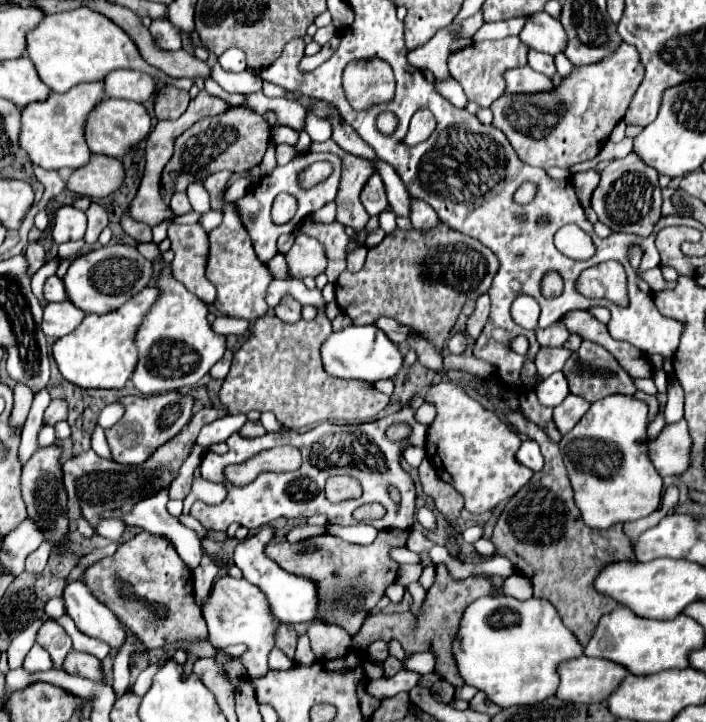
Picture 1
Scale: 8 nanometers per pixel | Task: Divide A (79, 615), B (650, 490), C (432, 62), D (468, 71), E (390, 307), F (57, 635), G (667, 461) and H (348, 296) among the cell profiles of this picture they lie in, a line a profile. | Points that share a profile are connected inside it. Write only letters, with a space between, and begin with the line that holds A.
A
B
C
D
E H
F
G

